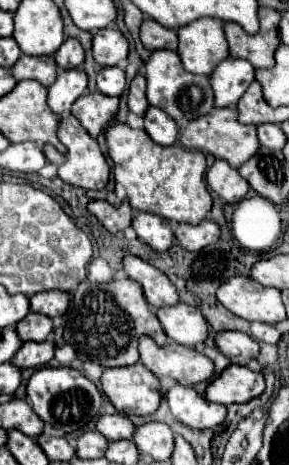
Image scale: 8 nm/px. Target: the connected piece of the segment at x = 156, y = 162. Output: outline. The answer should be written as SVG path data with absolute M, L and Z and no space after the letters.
M111 125L105 133L109 157L115 165L115 195L121 203L129 199L131 207L145 213L163 215L177 223L201 223L211 211L213 199L205 187L205 155L201 151L183 149L179 145L157 145L145 129L131 129L129 125Z

